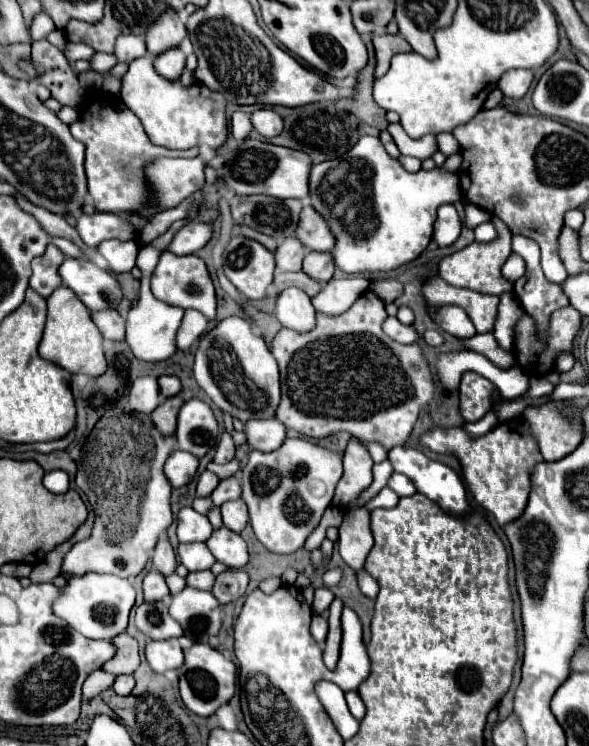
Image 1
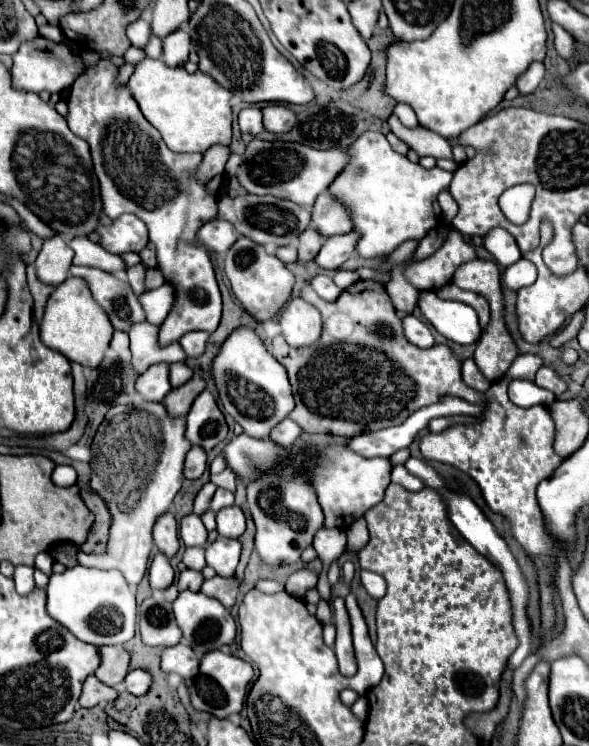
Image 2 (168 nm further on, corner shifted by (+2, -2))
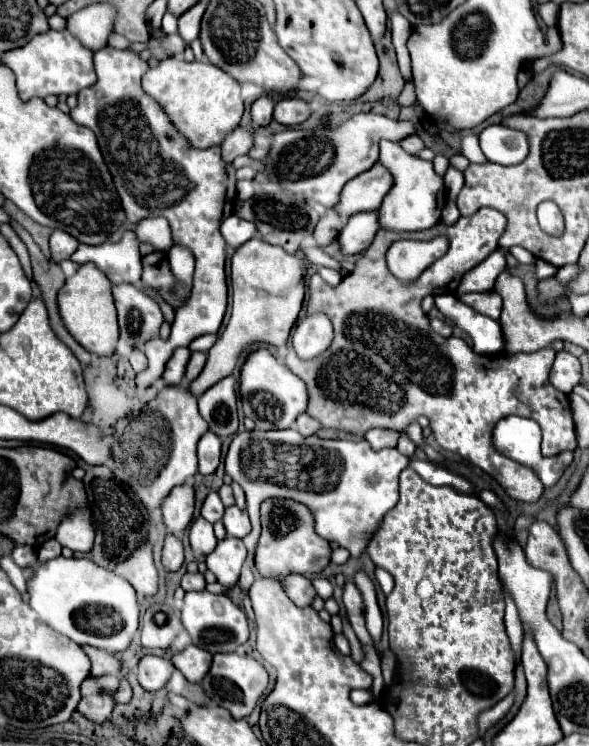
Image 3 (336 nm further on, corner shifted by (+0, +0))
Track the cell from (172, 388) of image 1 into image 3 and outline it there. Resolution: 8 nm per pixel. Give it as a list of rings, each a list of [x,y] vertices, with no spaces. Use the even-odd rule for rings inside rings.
[[[192,352],[190,362],[188,362],[188,366],[186,366],[186,378],[184,378],[182,382],[190,384],[190,382],[192,382],[192,380],[202,372],[204,362],[206,362],[206,354],[202,354],[202,352]]]

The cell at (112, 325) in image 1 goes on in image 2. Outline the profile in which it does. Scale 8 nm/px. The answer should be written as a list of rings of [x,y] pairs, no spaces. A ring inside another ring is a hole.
[[[116,330],[114,332],[114,336],[112,336],[112,342],[110,342],[110,346],[122,356],[122,360],[126,360],[126,362],[130,362],[130,340],[128,340],[128,334],[126,332],[120,332],[120,330]]]

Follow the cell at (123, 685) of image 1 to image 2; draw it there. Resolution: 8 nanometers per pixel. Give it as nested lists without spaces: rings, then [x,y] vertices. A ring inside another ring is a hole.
[[[130,670],[128,676],[124,678],[124,684],[126,684],[126,690],[130,694],[136,694],[136,696],[142,696],[150,690],[152,686],[152,674],[148,670]]]

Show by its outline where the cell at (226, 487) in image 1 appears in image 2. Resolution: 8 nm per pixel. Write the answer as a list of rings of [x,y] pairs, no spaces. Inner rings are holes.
[[[218,488],[216,494],[214,494],[214,498],[212,498],[210,508],[212,508],[212,512],[218,512],[218,510],[222,510],[222,508],[226,508],[226,506],[232,506],[232,504],[234,504],[234,494],[228,492],[228,490]]]

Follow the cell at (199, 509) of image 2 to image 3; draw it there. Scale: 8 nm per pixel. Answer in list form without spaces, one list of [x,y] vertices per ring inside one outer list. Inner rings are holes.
[[[210,492],[202,504],[202,510],[200,510],[202,518],[206,518],[208,522],[216,522],[222,518],[224,514],[224,504],[220,502],[220,496],[216,492]]]

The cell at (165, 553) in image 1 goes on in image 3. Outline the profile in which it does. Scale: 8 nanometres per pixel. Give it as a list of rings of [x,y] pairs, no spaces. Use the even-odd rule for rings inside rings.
[[[182,484],[174,488],[162,502],[164,526],[170,534],[180,536],[182,530],[190,524],[194,514],[194,490],[192,484]]]

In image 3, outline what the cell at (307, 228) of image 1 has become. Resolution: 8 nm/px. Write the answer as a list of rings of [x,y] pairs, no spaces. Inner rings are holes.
[[[374,164],[370,170],[358,174],[358,178],[346,182],[334,210],[338,210],[338,216],[344,220],[350,218],[350,214],[360,214],[362,210],[378,210],[390,186],[392,176],[388,170]]]

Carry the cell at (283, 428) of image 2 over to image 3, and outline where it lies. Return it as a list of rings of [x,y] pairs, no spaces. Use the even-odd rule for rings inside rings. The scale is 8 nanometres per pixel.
[[[300,414],[292,428],[298,430],[302,436],[312,436],[312,434],[316,434],[316,430],[320,430],[320,424],[314,418],[310,418],[308,414]]]

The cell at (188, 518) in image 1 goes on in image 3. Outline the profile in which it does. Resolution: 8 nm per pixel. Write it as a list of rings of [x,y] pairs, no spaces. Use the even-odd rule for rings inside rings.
[[[198,516],[192,524],[190,524],[190,546],[194,550],[196,556],[206,556],[214,550],[216,546],[216,536],[212,530],[212,524],[206,522],[202,516]]]

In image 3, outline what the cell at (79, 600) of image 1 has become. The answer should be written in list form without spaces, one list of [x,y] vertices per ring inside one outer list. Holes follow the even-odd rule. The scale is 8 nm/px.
[[[58,556],[38,566],[28,580],[30,606],[52,630],[72,638],[76,644],[96,646],[108,652],[122,652],[140,626],[136,590],[122,576],[96,566],[86,558]]]

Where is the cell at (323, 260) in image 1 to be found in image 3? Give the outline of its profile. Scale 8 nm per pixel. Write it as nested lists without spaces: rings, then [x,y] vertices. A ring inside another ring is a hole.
[[[378,212],[354,214],[338,234],[338,244],[344,256],[364,252],[378,232]]]

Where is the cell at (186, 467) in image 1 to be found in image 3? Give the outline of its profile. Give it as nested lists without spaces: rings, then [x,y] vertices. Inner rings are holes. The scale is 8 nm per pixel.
[[[206,432],[198,442],[198,472],[212,474],[220,464],[220,440],[216,434]]]

